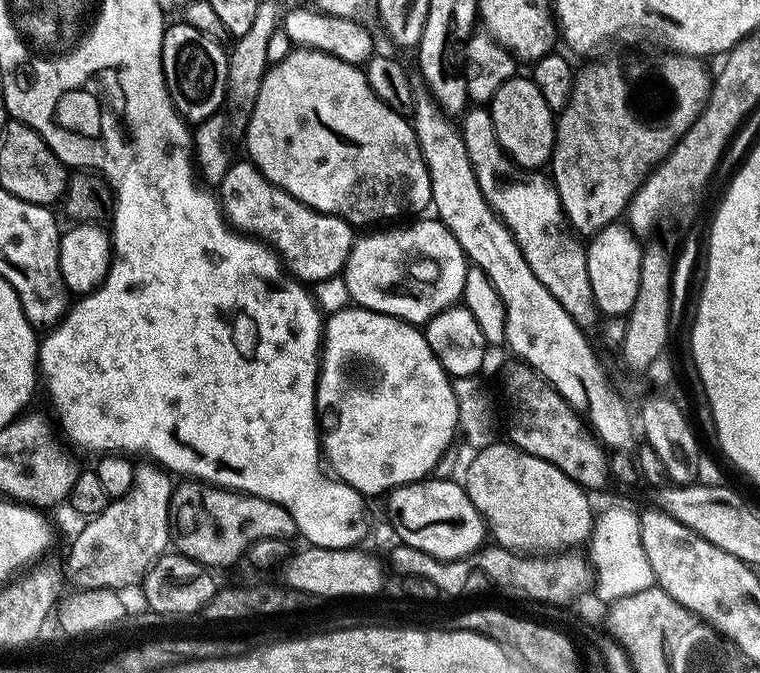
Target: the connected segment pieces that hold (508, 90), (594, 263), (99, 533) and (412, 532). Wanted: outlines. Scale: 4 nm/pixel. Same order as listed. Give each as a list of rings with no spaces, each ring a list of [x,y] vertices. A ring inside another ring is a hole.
[[[517,74],[502,82],[502,86],[498,86],[498,94],[494,94],[490,101],[490,111],[498,142],[517,166],[540,170],[551,161],[552,148],[556,144],[554,110],[546,106],[542,90],[538,90],[538,86],[531,78]]]
[[[623,223],[607,224],[601,232],[596,233],[587,241],[588,273],[590,274],[590,290],[594,294],[597,309],[608,318],[627,317],[629,310],[634,306],[634,298],[638,298],[638,278],[640,277],[641,247],[631,231]]]
[[[150,462],[136,464],[134,486],[117,500],[109,499],[106,510],[102,514],[91,517],[88,524],[73,540],[66,558],[66,578],[73,589],[86,591],[88,589],[110,589],[123,591],[124,588],[136,585],[143,581],[150,566],[158,557],[163,556],[169,549],[172,536],[170,521],[174,516],[172,497],[174,495],[173,477],[162,468]]]
[[[425,478],[403,484],[387,493],[388,516],[396,531],[396,540],[414,546],[439,560],[463,560],[486,544],[486,525],[480,512],[470,502],[463,483]]]

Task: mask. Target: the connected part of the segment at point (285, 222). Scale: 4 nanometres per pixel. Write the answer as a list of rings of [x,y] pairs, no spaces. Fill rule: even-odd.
[[[237,159],[228,167],[226,178],[218,186],[218,199],[226,206],[227,219],[237,229],[255,234],[275,248],[285,269],[297,280],[315,282],[343,273],[352,249],[353,225],[341,216],[331,216],[298,202],[286,190],[271,184],[251,160]]]

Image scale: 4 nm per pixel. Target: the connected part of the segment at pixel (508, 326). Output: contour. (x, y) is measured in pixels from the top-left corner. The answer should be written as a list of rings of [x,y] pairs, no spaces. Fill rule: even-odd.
[[[416,86],[412,90],[412,110],[410,123],[414,134],[418,138],[418,146],[422,150],[422,158],[428,167],[430,174],[430,190],[432,191],[431,207],[436,208],[435,215],[458,238],[458,246],[462,246],[465,256],[475,267],[486,274],[486,278],[494,286],[500,301],[504,303],[504,344],[517,357],[517,361],[523,362],[533,368],[536,373],[550,385],[565,402],[578,414],[582,414],[587,427],[594,433],[595,439],[605,449],[613,448],[616,452],[624,452],[631,449],[632,428],[634,432],[634,416],[628,413],[628,404],[620,397],[620,392],[608,381],[600,360],[596,357],[594,349],[588,345],[584,337],[585,329],[558,306],[558,298],[534,278],[534,270],[526,262],[518,242],[512,236],[512,231],[504,225],[503,220],[496,215],[496,211],[486,202],[482,190],[478,186],[478,178],[470,166],[470,158],[466,154],[466,142],[462,138],[459,127],[451,124],[449,113],[440,107],[439,102],[432,97],[427,87]]]

